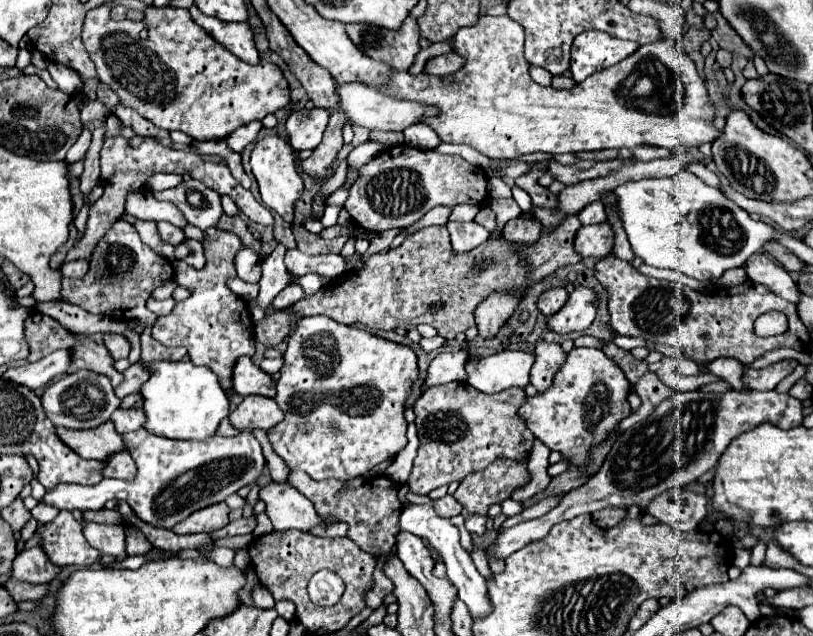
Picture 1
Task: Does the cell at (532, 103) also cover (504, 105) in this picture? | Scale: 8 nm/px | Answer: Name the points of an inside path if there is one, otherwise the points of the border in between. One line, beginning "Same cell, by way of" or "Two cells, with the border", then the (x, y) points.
Same cell, by way of (519, 101)

